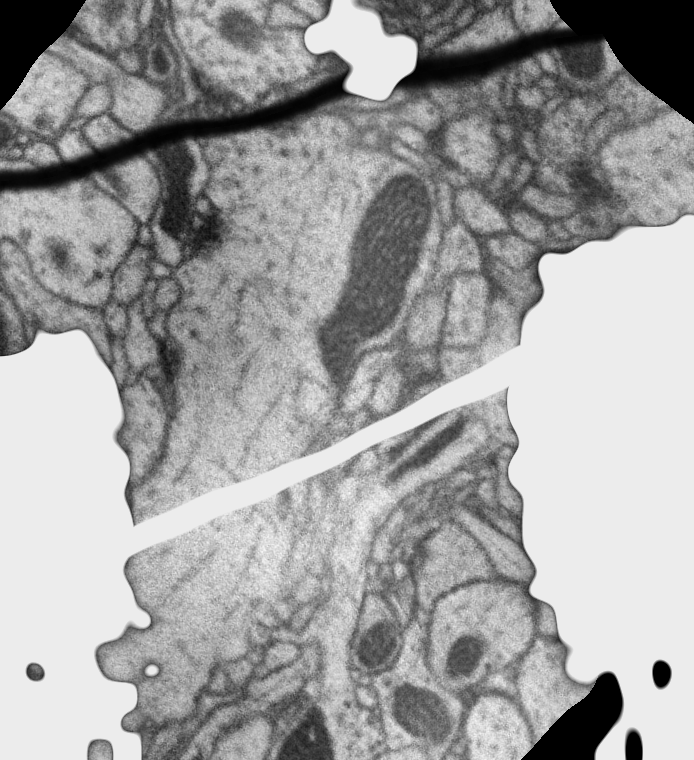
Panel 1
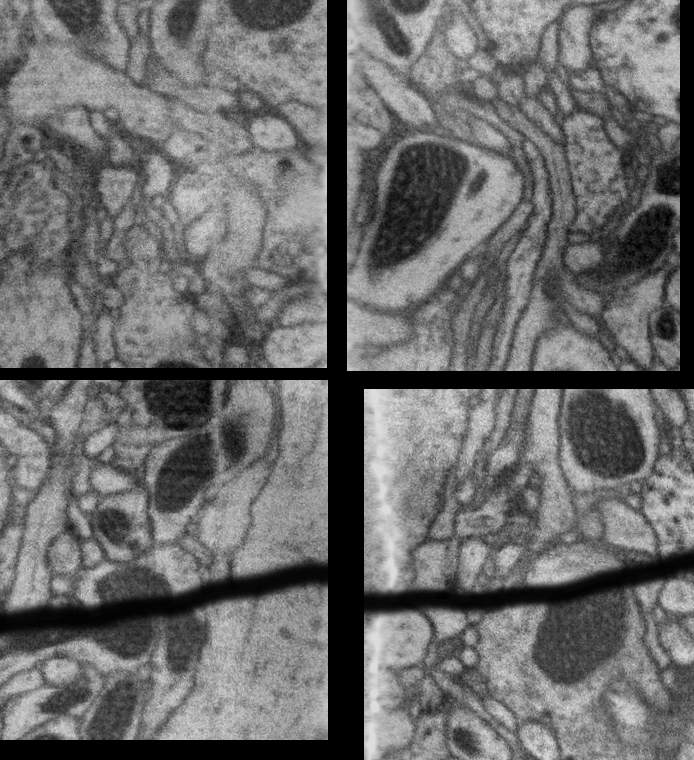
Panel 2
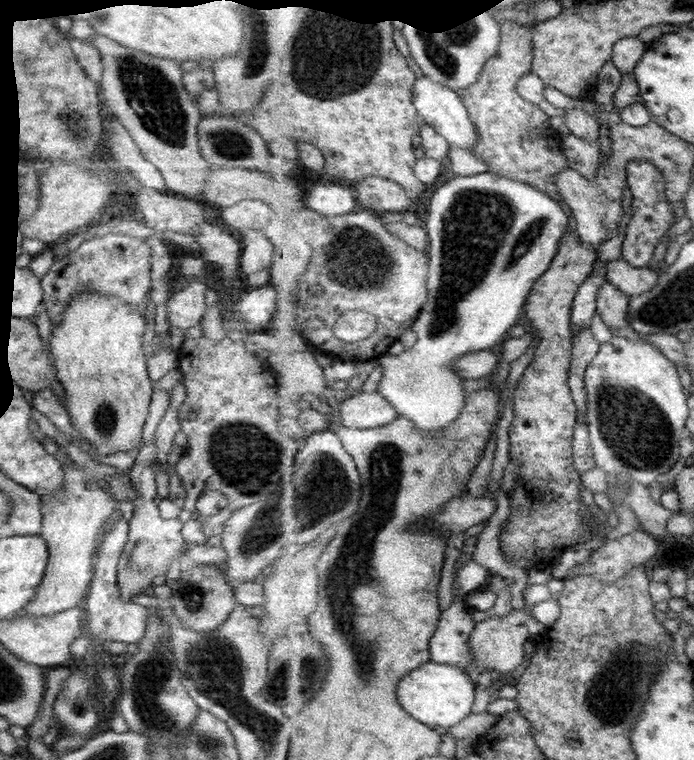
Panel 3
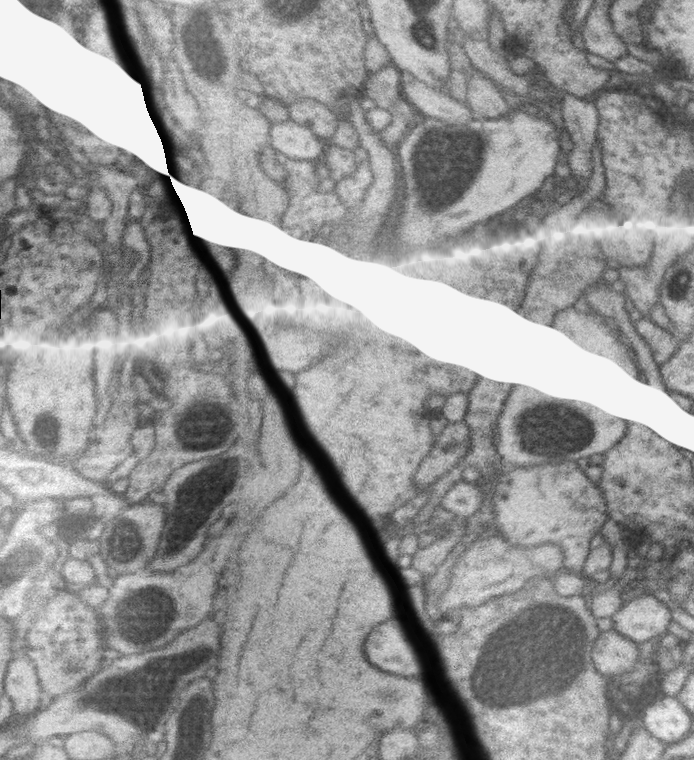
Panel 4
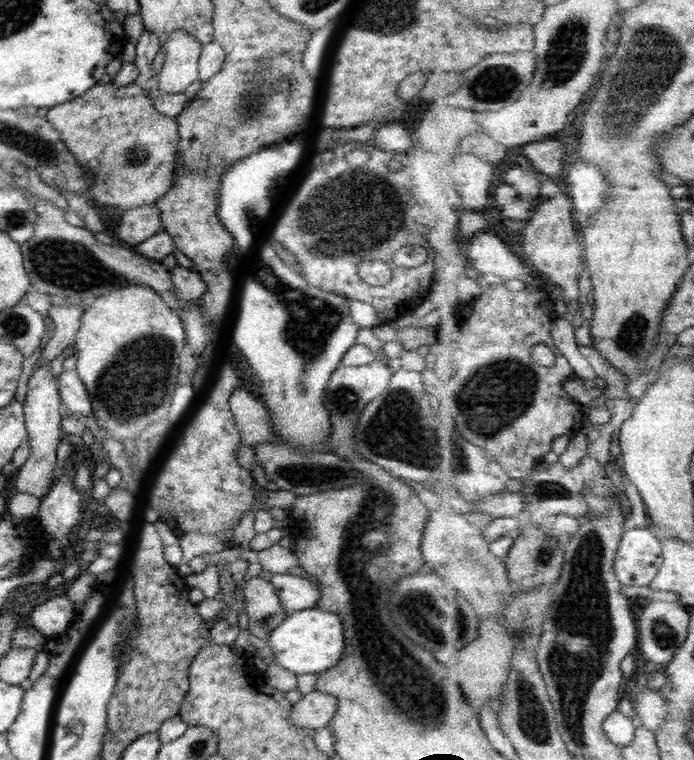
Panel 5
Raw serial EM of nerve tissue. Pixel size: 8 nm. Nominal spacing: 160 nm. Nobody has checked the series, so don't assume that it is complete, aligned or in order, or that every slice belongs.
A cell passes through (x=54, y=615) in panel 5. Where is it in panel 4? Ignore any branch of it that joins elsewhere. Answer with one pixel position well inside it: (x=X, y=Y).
(x=642, y=620)

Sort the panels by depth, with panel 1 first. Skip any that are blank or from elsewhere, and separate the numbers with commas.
1, 4, 2, 3, 5

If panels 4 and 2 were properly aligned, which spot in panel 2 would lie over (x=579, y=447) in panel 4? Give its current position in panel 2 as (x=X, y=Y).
(x=628, y=470)

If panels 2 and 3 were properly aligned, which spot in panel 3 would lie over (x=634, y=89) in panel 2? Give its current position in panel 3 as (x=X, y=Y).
(x=693, y=122)

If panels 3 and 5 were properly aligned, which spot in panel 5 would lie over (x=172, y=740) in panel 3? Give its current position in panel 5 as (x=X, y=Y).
(x=576, y=683)

